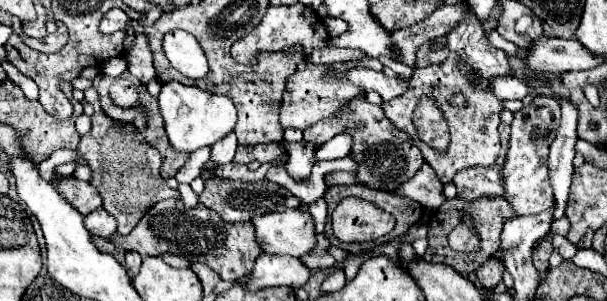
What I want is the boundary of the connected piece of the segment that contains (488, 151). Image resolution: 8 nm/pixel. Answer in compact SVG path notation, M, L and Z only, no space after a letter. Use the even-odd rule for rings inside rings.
M465 16L463 22L453 32L449 32L447 40L449 40L449 50L451 50L447 60L437 64L435 68L415 68L407 92L403 96L393 98L393 100L383 104L385 116L395 124L395 128L407 132L413 138L413 142L423 152L425 162L435 170L437 178L443 184L453 182L453 176L463 168L493 166L495 164L495 160L499 156L499 150L501 150L499 134L497 134L499 114L505 108L503 108L503 102L497 100L493 96L493 92L489 92L489 80L493 80L493 76L509 76L509 74L513 74L505 52L497 50L485 38L485 32L481 30L481 24L473 16ZM423 94L433 96L437 100L437 104L441 106L441 110L443 110L443 114L445 114L445 118L449 122L451 144L449 144L447 152L437 152L437 150L429 148L425 142L421 142L419 136L417 136L415 126L411 124L415 104L417 104L419 96L423 96ZM455 94L463 94L467 104L465 106L451 106L449 100Z

